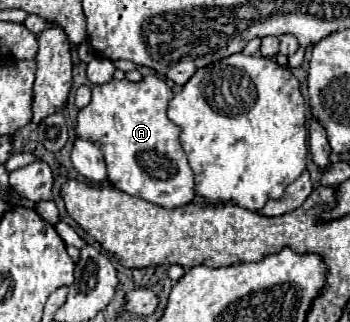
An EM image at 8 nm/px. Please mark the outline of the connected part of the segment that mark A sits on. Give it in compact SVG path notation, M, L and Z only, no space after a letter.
M143 76L141 82L129 82L127 78L123 78L123 80L111 80L105 84L95 84L91 88L91 102L79 110L77 126L75 126L75 136L83 140L91 140L101 148L107 162L109 182L117 190L143 198L163 208L185 206L195 196L193 172L189 168L187 156L179 142L181 130L177 124L173 124L167 118L167 104L171 98L173 98L171 88L159 76Z

